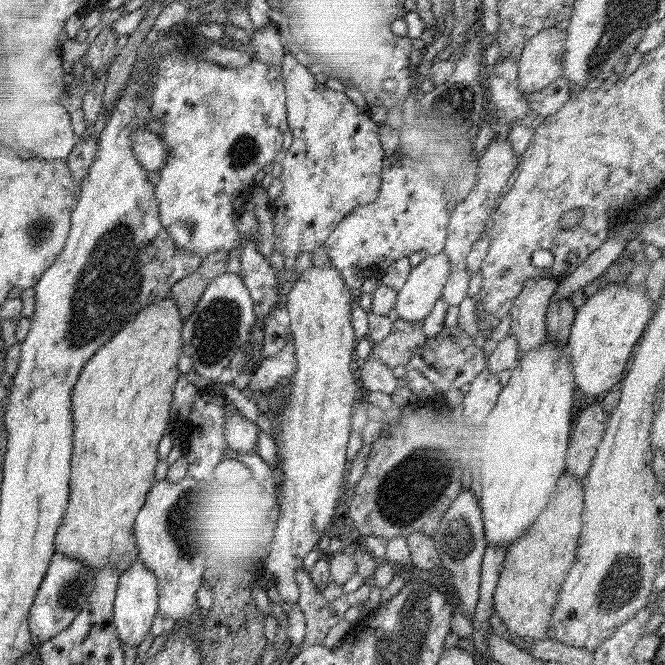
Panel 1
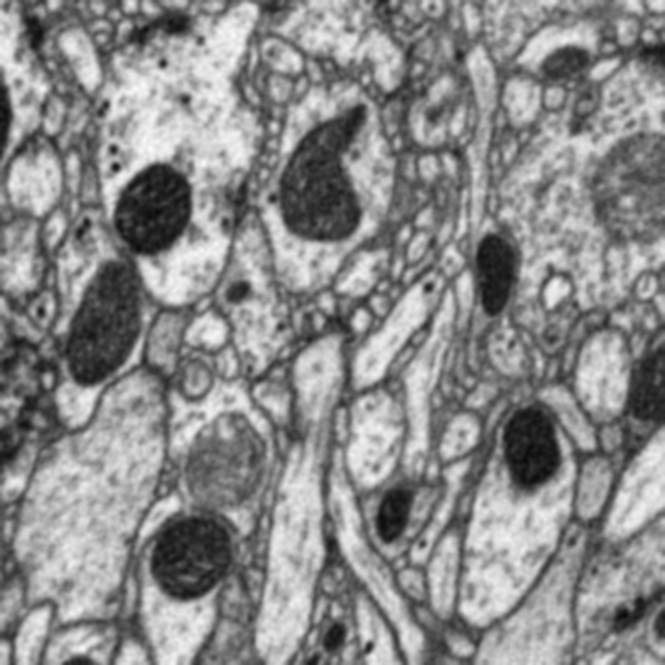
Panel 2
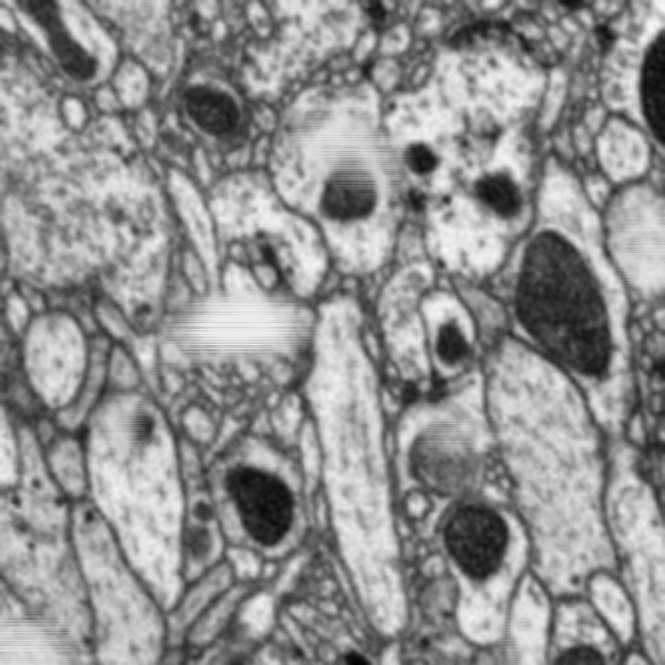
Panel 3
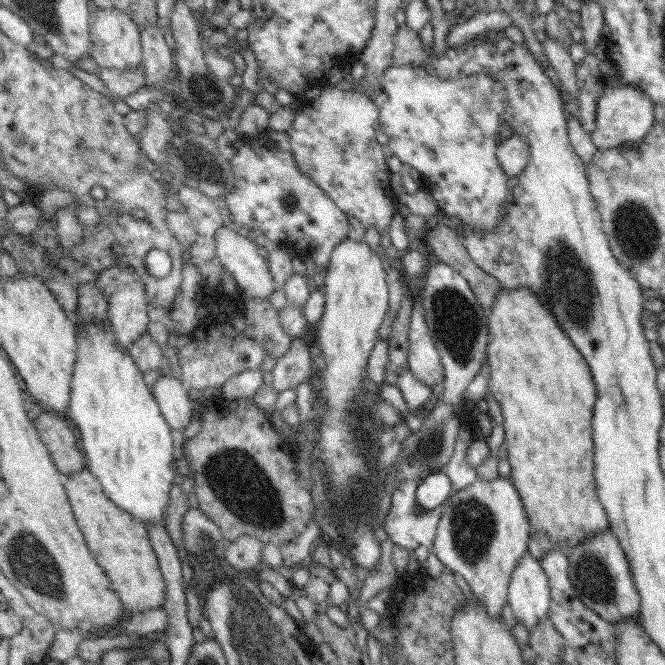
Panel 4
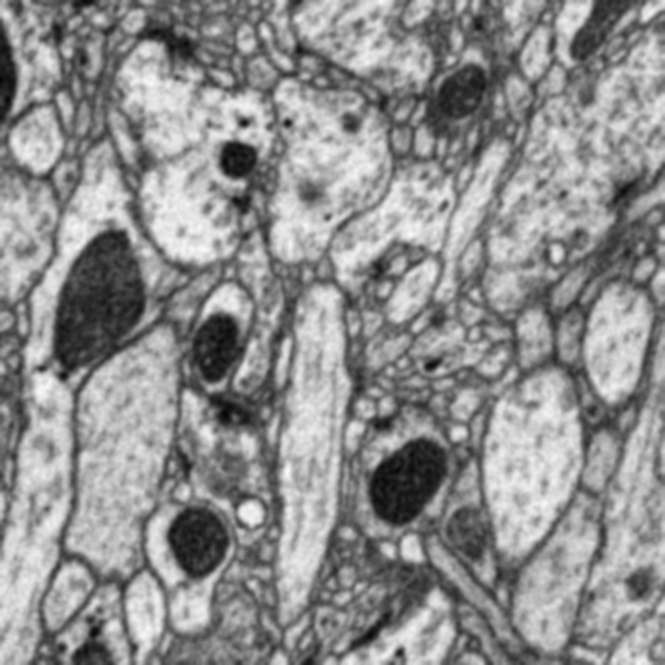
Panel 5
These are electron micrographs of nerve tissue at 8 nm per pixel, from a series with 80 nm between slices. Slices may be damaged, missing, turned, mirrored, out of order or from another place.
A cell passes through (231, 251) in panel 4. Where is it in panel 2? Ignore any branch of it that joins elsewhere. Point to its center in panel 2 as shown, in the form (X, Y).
(370, 365)

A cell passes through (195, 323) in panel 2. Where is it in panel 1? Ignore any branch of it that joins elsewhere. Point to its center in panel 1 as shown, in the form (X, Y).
(219, 327)

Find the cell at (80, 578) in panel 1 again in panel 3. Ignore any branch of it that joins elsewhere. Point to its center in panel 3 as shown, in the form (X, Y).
(605, 593)

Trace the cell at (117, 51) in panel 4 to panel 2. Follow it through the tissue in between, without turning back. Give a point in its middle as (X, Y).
(522, 94)

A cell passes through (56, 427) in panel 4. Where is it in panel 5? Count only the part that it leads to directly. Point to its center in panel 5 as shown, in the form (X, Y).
(604, 450)

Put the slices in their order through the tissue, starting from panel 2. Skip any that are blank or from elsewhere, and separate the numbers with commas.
2, 3, 5, 1, 4

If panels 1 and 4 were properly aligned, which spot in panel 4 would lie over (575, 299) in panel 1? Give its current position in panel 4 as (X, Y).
(74, 307)

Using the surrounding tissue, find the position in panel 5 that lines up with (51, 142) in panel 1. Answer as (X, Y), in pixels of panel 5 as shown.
(42, 142)

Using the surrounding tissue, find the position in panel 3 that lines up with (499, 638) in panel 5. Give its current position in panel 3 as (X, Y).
(173, 647)

